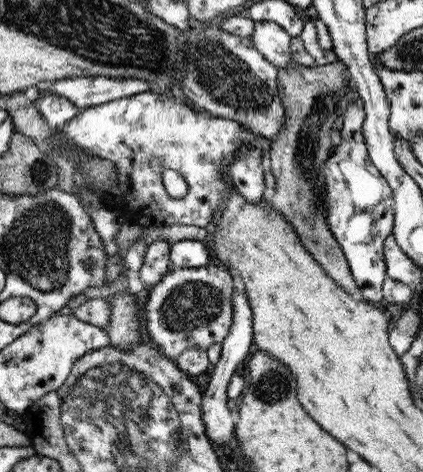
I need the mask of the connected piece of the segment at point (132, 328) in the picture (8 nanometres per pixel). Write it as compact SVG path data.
M129 290L105 296L112 309L109 326L103 328L109 335L109 346L128 350L133 344L143 344L139 333L139 311L135 297L136 295L129 293Z

